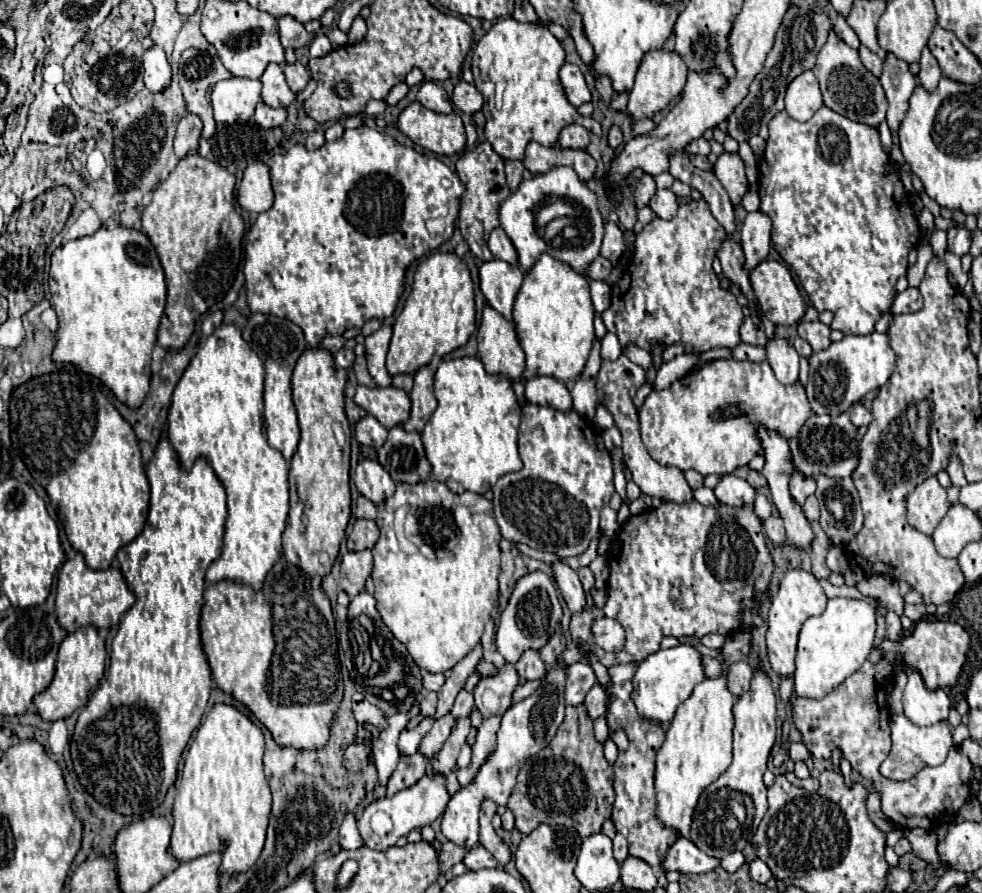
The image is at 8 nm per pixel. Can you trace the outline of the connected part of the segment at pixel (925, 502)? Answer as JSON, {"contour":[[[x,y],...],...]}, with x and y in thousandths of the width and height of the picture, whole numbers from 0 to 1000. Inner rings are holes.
{"contour":[[[944,535],[940,542],[932,546],[932,551],[924,558],[924,585],[936,596],[948,600],[964,576],[964,551],[954,540],[954,535]]]}

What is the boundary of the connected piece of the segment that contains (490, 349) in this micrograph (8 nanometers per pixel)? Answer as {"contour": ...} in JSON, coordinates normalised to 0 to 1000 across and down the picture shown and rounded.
{"contour":[[[498,340],[492,345],[490,365],[486,370],[488,401],[498,419],[512,419],[529,426],[535,412],[535,394],[524,372],[524,361],[512,356]]]}

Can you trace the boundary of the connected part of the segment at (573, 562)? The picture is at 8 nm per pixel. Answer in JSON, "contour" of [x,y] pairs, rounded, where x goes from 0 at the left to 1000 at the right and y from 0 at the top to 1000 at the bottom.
{"contour":[[[605,602],[601,607],[599,615],[594,620],[586,624],[574,625],[573,629],[575,629],[586,639],[588,639],[592,635],[600,634],[604,626],[609,622],[609,605],[610,604]]]}

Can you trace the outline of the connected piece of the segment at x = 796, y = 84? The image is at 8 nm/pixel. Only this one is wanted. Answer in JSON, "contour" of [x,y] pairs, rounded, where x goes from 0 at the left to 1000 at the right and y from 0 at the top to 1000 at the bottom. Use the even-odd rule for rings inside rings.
{"contour":[[[826,78],[814,83],[803,96],[799,105],[799,123],[805,132],[820,137],[838,119],[836,101],[832,87]]]}

